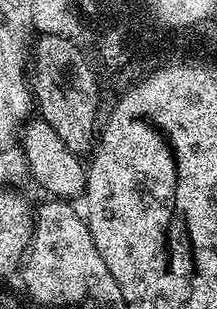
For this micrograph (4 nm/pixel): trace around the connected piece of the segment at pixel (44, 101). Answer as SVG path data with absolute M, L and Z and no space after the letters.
M60 36L40 37L36 42L37 44L34 47L32 44L31 47L31 90L36 110L40 118L45 119L47 125L51 125L51 129L59 133L59 137L63 137L63 145L67 145L71 153L75 153L78 157L88 156L94 150L95 140L99 135L99 123L93 119L93 79L90 78L89 71L86 71L85 63L81 62L81 56L77 55L77 51L69 47L68 43L61 42Z

